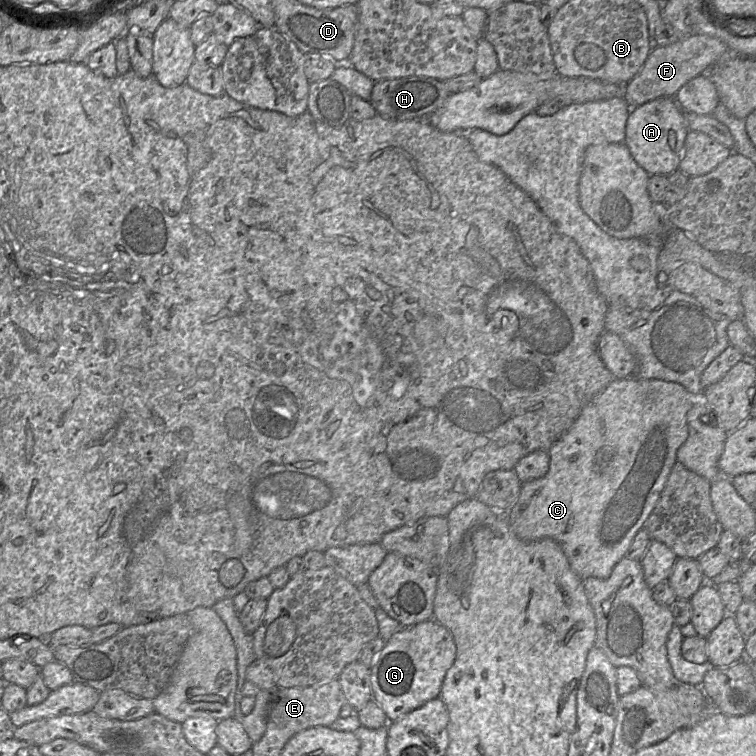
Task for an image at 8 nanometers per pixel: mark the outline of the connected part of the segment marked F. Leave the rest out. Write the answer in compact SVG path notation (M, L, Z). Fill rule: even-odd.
M692 33L683 40L673 43L668 46L657 46L649 53L644 65L639 72L625 84L624 100L632 108L640 106L649 101L655 100L660 97L674 97L677 91L690 79L695 78L702 73L708 73L708 71L719 61L723 61L724 58L735 57L748 57L748 56L734 56L728 51L728 47L722 41L703 34Z

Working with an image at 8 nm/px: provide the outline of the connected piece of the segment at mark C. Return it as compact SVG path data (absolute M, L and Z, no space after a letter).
M637 377L614 379L582 409L572 426L551 446L548 451L549 470L546 475L522 483L520 495L516 503L506 513L502 513L512 532L524 541L535 541L544 538L551 538L557 541L561 545L572 570L582 580L589 577L609 578L615 565L626 556L633 539L638 531L643 528L645 521L660 499L670 472L677 462L677 451L688 438L687 413L696 402L707 402L704 392L691 394L684 386L676 382Z

